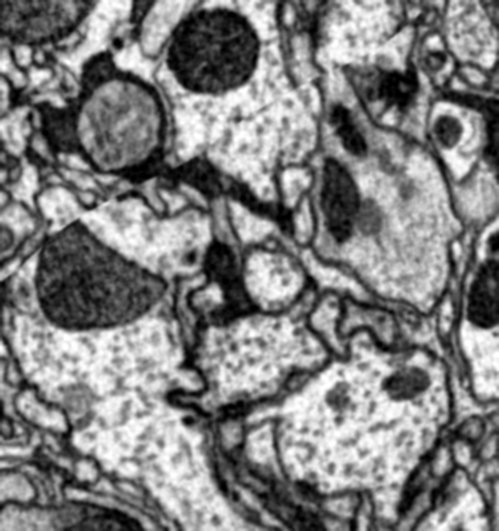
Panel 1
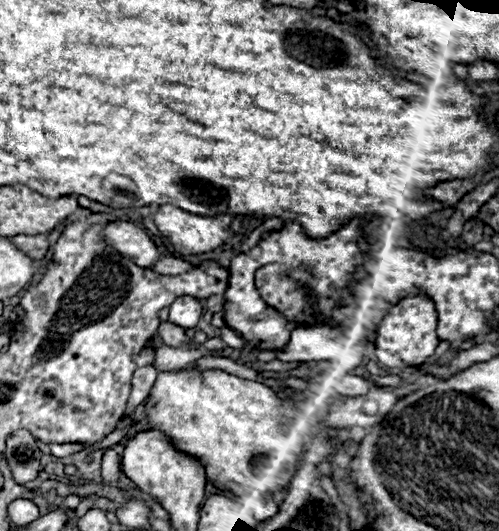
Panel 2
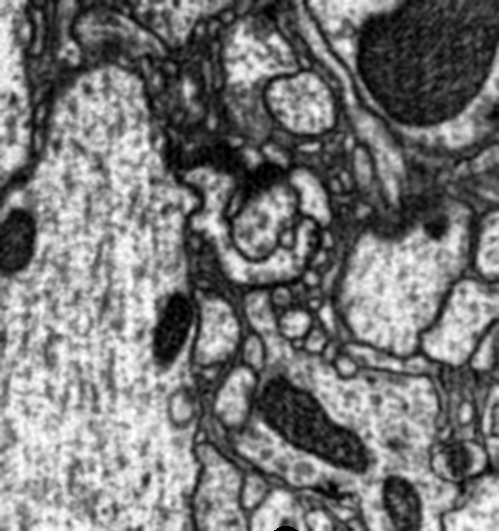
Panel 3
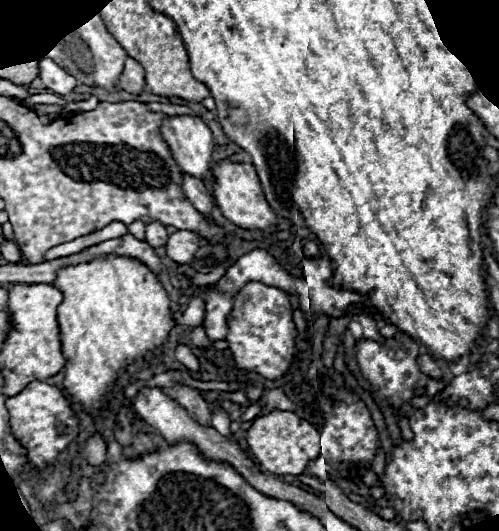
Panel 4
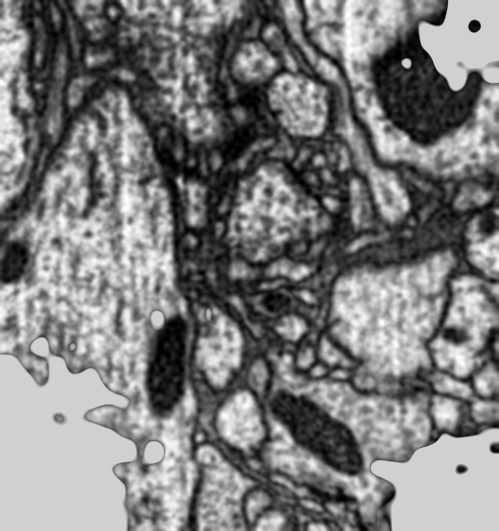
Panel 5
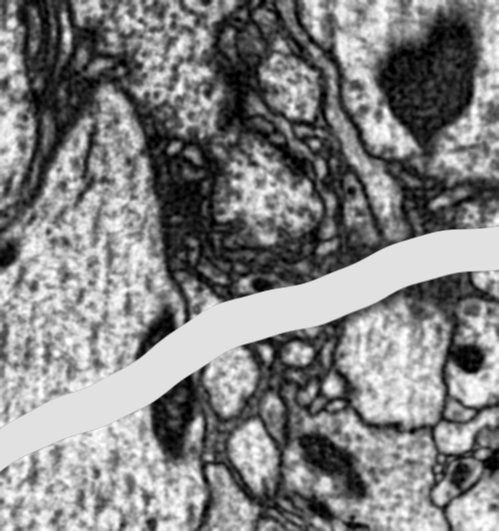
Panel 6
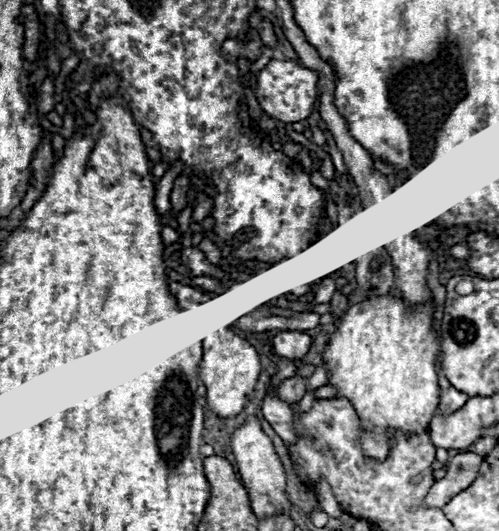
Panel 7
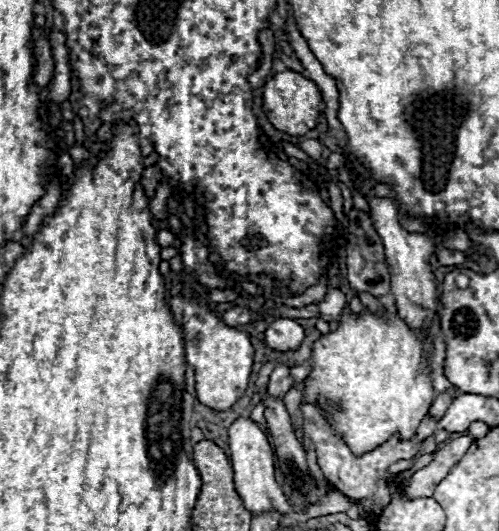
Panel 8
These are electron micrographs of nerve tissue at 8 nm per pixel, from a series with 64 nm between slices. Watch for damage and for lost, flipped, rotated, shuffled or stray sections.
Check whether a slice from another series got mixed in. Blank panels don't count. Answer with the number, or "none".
1

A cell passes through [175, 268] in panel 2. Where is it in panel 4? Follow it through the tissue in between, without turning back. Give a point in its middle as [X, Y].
[199, 197]

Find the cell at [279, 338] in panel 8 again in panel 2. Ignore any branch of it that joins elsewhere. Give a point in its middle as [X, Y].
[185, 312]

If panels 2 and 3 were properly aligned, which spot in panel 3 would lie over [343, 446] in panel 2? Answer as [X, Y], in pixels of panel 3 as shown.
[424, 151]

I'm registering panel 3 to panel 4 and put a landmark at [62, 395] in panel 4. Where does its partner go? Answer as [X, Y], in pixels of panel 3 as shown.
[471, 254]

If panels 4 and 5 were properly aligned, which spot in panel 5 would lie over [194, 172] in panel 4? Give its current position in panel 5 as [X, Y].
[247, 383]

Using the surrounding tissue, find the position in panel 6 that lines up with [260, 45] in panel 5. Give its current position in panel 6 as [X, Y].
[252, 24]

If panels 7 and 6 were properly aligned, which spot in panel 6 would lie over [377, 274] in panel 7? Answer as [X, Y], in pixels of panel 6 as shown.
[366, 247]

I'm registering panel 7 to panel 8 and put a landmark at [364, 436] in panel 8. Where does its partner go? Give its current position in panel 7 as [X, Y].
[373, 452]

